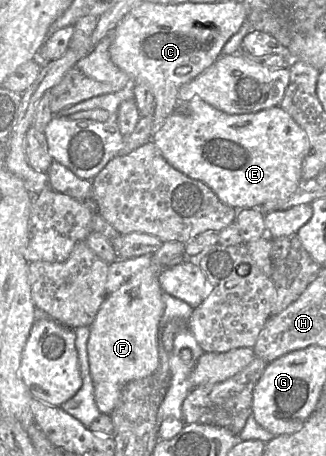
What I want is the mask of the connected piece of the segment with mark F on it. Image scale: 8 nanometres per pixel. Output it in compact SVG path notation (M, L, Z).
M165 242L152 255L151 263L128 279L118 290L107 295L101 304L93 323L87 343L90 375L94 386L94 398L100 413L111 414L118 404L125 384L152 374L160 365L158 354L159 322L164 311L163 290L159 274L174 257L184 255L185 243Z

